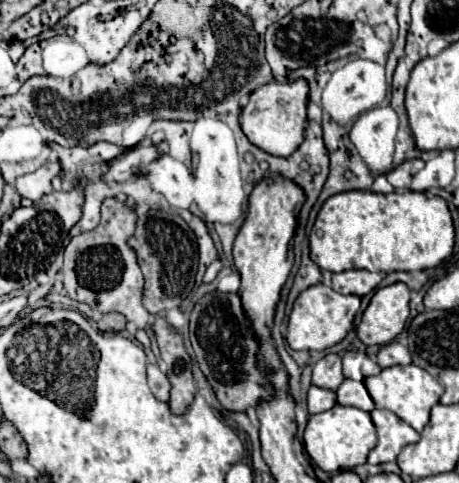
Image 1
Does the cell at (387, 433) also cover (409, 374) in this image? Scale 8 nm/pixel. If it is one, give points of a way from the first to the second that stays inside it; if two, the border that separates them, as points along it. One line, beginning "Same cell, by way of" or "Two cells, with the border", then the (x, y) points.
Two cells, with the border (375, 408), (392, 411), (402, 421), (408, 423), (410, 427), (413, 427), (420, 433)

